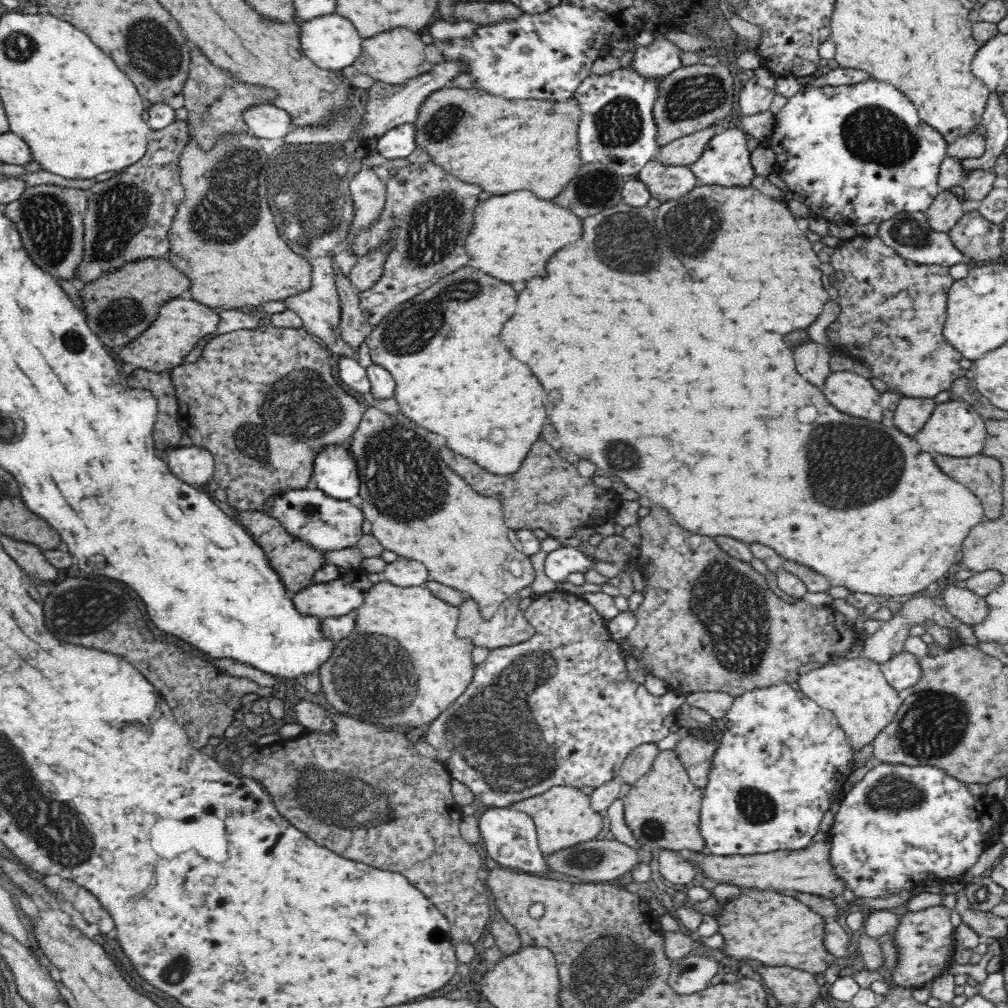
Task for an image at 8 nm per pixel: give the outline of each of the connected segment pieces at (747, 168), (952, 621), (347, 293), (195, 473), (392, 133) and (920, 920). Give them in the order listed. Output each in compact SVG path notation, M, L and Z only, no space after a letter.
M727 125L727 129L721 134L714 135L705 146L702 156L689 166L693 175L702 185L720 185L726 187L751 186L755 170L751 163L751 152L746 146L748 144L746 132L739 125Z
M918 594L918 596L909 596L901 599L901 607L898 612L893 614L889 620L881 622L879 630L876 633L869 635L869 637L862 643L863 656L876 661L878 664L886 662L891 656L903 651L904 642L908 638L910 628L918 626L918 624L926 624L926 620L934 620L935 624L949 628L957 632L961 643L965 645L977 646L977 638L973 633L973 629L968 624L960 622L960 619L952 616L948 609L941 603L939 598L932 598L930 594Z
M333 260L334 280L340 299L340 330L344 341L358 351L360 344L370 334L373 325L366 321L359 305L359 290L344 276L342 269Z
M198 446L175 447L168 454L168 468L188 485L204 484L215 472L212 454Z
M414 123L401 124L386 131L376 143L378 152L389 159L407 158L416 148Z
M944 905L932 906L916 912L901 911L900 925L892 932L894 943L898 945L898 966L892 972L892 983L911 989L927 980L948 973L953 956L957 956L954 946L956 928L950 922L950 912Z

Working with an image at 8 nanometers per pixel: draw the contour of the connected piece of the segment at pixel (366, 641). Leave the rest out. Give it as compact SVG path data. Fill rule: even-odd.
M387 581L373 585L362 606L355 610L352 634L337 641L330 660L320 666L321 694L334 710L342 710L342 715L354 718L360 716L364 723L386 724L386 727L390 724L388 728L396 728L396 724L410 724L410 728L427 726L473 680L476 666L472 661L472 650L475 646L470 638L460 638L456 634L459 612L459 608L450 606L425 586L400 587Z

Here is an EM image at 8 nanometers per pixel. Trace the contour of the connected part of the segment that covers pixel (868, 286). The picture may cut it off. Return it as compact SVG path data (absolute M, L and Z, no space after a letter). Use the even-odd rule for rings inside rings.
M857 235L839 242L834 254L830 255L830 264L837 277L839 289L837 302L840 314L828 326L826 334L842 355L850 356L854 361L865 364L878 364L878 360L890 360L896 356L900 366L869 366L873 376L883 380L890 390L903 394L904 397L934 398L942 390L949 390L953 382L965 374L960 367L963 356L960 351L944 337L943 329L948 320L947 302L949 288L955 281L950 275L950 267L939 264L918 264L908 260L893 250L878 236Z

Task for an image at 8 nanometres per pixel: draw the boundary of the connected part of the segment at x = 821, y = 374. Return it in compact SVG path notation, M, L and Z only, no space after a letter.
M816 343L800 344L794 348L794 360L798 372L814 382L816 386L822 386L826 377L831 373L828 362L830 362L830 353L828 347Z

